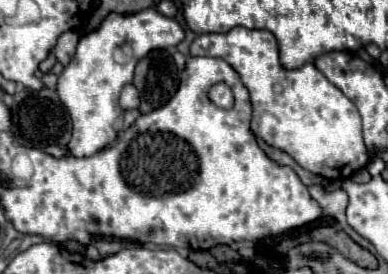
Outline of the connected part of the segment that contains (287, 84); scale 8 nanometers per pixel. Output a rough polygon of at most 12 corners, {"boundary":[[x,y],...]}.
{"boundary":[[266,29],[198,35],[250,93],[250,129],[302,169],[352,177],[360,115],[314,63]]}

